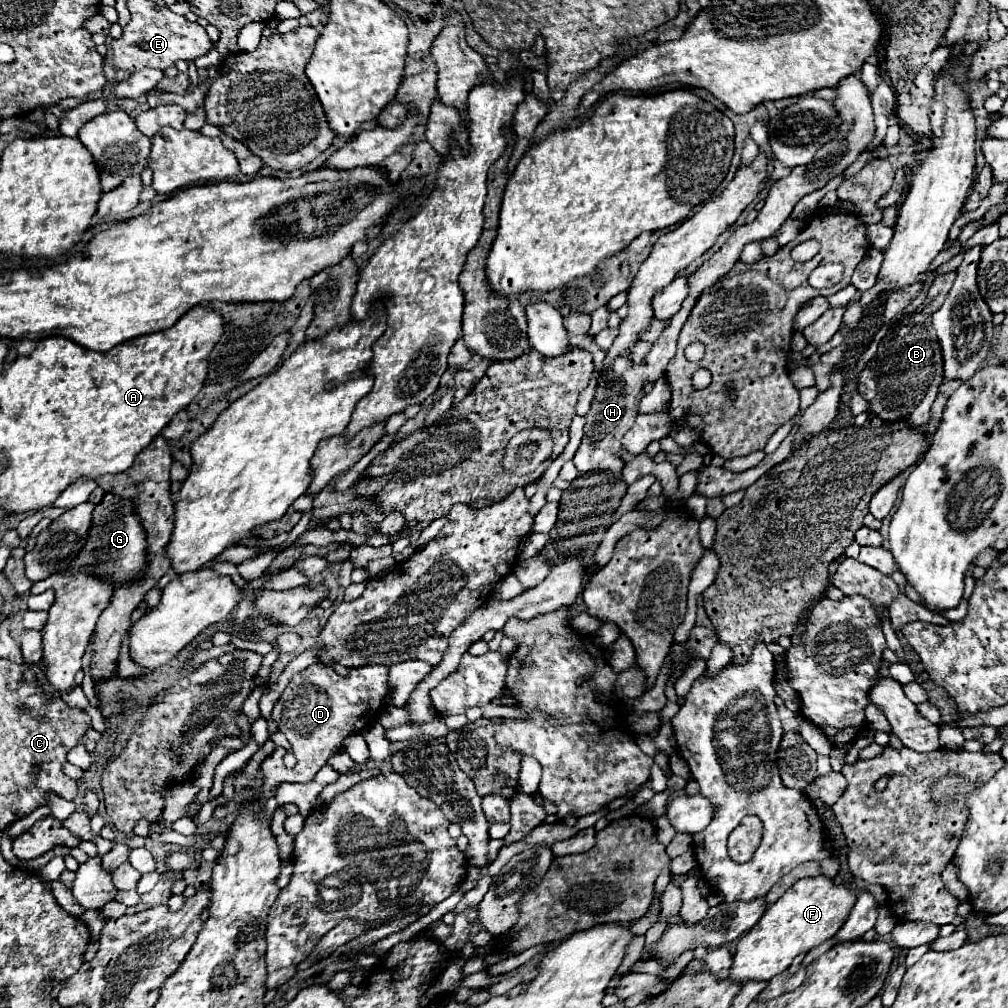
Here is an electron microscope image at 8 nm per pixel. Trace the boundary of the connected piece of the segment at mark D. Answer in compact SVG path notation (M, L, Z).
M316 663L306 671L294 675L272 711L272 719L292 743L292 751L298 759L298 765L290 771L286 781L308 783L310 779L314 779L314 775L326 765L326 761L340 751L342 741L350 733L362 731L366 727L366 709L368 725L374 723L386 693L388 667L382 665L350 669L348 677L340 677L332 667L322 667Z

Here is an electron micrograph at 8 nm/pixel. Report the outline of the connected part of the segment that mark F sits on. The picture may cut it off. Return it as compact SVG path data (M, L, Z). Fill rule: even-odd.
M824 875L800 879L794 883L774 905L766 909L766 915L744 935L736 945L734 963L730 969L730 979L742 981L768 981L774 975L786 971L792 961L826 939L834 937L838 929L850 915L850 909L856 903L856 891L836 885L834 879Z

